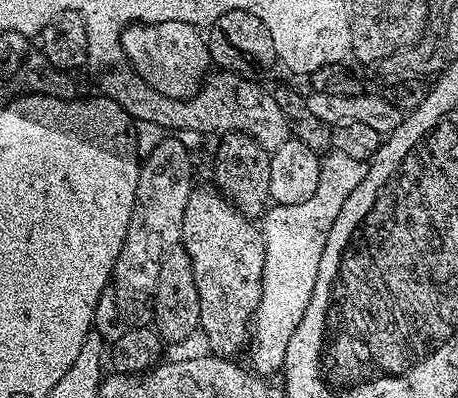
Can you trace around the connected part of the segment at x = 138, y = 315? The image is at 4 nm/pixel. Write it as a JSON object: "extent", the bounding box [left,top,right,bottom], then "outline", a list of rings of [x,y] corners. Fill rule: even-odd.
{"extent":[111,134,194,326],"outline":[[[169,134],[140,161],[141,173],[135,190],[133,217],[129,219],[127,238],[111,277],[111,296],[113,292],[118,310],[129,319],[130,325],[145,326],[153,319],[159,266],[167,249],[180,241],[187,198],[194,190],[193,160],[189,156],[192,156],[191,149],[176,135]]]}

